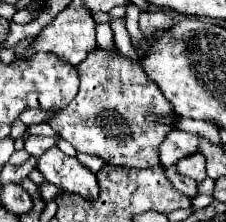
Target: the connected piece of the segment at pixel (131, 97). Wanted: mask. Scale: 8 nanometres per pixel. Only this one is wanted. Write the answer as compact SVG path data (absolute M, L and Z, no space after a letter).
M96 46L86 56L86 60L82 60L76 66L76 70L80 76L80 90L78 90L76 98L64 110L58 110L54 116L50 116L46 120L46 124L50 124L78 152L98 156L104 162L110 162L118 168L140 170L140 168L156 166L162 138L166 138L166 134L170 134L170 130L176 128L176 122L180 118L178 114L174 114L174 108L164 98L160 88L146 78L146 74L142 72L142 68L136 60L120 54L116 48L104 50L104 48Z

